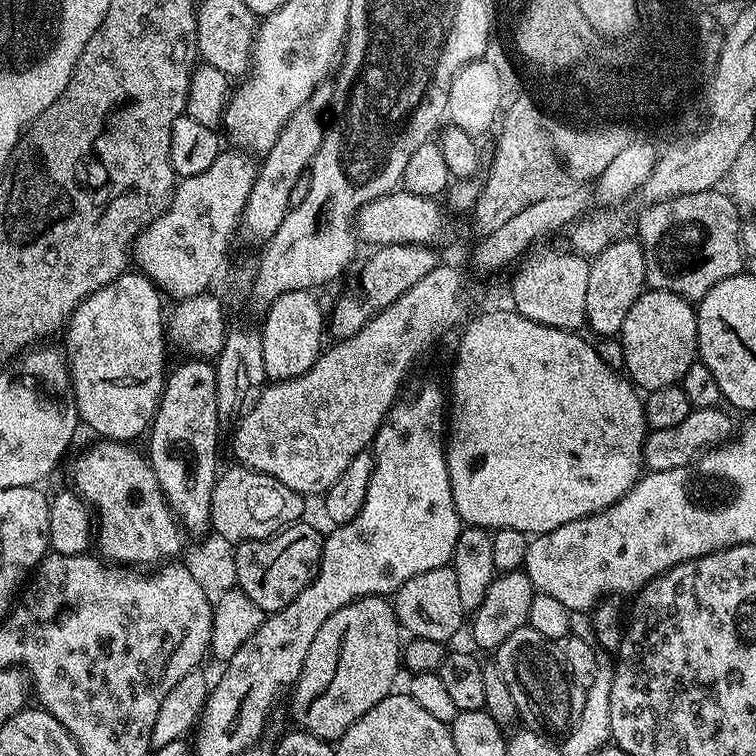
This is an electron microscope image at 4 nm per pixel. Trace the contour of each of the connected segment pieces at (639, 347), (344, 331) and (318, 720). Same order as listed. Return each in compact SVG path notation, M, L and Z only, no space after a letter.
M645 290L630 306L618 339L624 351L623 371L637 389L650 393L662 386L680 384L686 370L698 360L696 309L677 292Z
M391 244L390 246L379 246L373 252L376 253L360 268L360 285L353 292L338 297L336 305L332 308L332 314L330 310L330 332L333 332L333 337L343 338L358 334L358 330L362 330L362 326L366 326L373 316L379 314L386 306L390 306L390 302L402 298L402 294L406 294L406 290L410 290L410 286L414 286L414 282L426 278L426 274L430 274L430 270L434 270L438 263L438 257L432 253L435 251L428 246L412 246L407 250L398 250L397 245Z
M363 596L360 600L356 600L352 604L342 606L342 610L338 610L334 614L330 614L330 618L326 618L326 622L322 622L322 630L318 630L318 635L314 637L314 642L310 642L310 654L306 654L306 662L300 671L300 677L296 679L292 692L292 716L297 720L299 727L303 731L314 734L318 738L329 742L335 742L346 734L346 730L350 730L350 726L354 726L354 722L358 722L358 718L362 718L362 714L366 714L366 710L370 710L374 706L378 706L378 702L382 702L382 698L393 695L396 684L396 675L402 672L402 629L400 627L400 619L396 617L396 609L391 599L383 596Z

